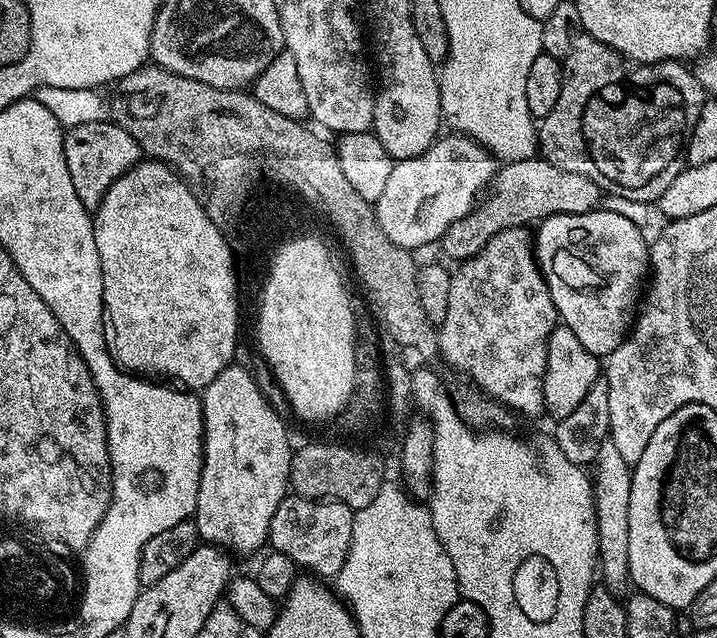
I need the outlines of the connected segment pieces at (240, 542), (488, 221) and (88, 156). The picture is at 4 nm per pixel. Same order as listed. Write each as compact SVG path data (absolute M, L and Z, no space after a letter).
M236 362L229 364L227 368L222 370L222 374L218 374L218 378L214 378L214 382L210 382L202 389L200 405L204 415L204 465L200 475L198 502L196 503L194 519L196 521L196 529L203 543L222 548L229 554L237 552L240 556L248 556L251 552L256 552L260 547L265 547L268 544L270 518L274 518L274 510L278 510L278 506L284 501L284 497L289 495L290 485L288 479L290 478L290 462L292 461L294 444L288 441L288 428L284 425L283 418L272 409L271 402L264 397L263 390L256 385L255 378L246 369L239 368L238 365L239 363Z
M543 158L509 160L497 171L487 195L472 211L450 225L446 234L440 236L438 248L455 262L463 262L479 254L482 246L486 246L486 242L490 242L496 234L502 234L502 230L536 226L540 221L558 214L594 212L601 204L599 186L583 174L562 170Z
M108 118L67 129L64 153L66 170L70 170L70 182L74 182L74 194L78 194L78 202L89 210L94 210L102 202L106 190L114 181L122 178L122 174L129 172L142 159L138 142L134 142L134 138L130 138L122 126Z

